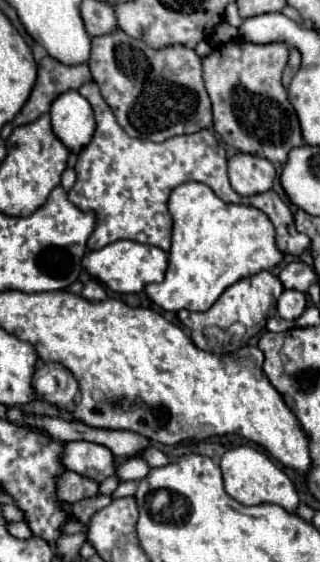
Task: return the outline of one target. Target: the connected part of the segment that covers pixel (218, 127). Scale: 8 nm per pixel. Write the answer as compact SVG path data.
M235 39L203 59L203 79L213 103L213 131L237 151L265 157L271 163L285 163L289 151L303 145L295 109L281 85L287 55L289 49L283 43L255 45Z

